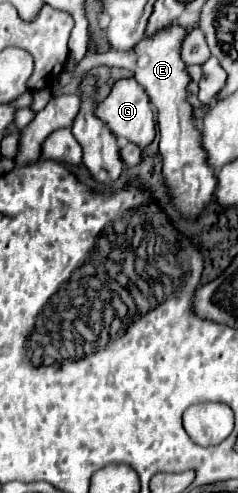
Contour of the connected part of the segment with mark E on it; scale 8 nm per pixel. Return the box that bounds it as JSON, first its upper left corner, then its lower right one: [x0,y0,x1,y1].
[75,22,216,220]

